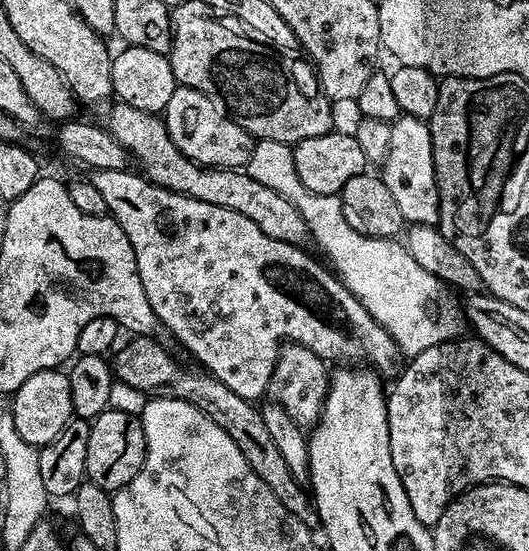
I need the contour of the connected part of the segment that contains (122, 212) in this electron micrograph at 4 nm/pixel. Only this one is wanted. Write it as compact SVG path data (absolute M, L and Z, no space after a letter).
M131 169L97 171L90 176L90 181L93 185L97 185L98 191L101 192L101 197L107 206L107 214L117 221L117 225L121 225L121 229L125 229L125 237L129 237L129 245L133 245L133 253L137 257L137 273L141 277L141 285L145 285L145 297L149 297L149 305L153 305L153 313L157 313L159 320L167 326L168 336L172 340L175 338L208 375L229 385L229 389L233 389L237 397L259 401L267 395L267 386L273 377L273 365L277 361L279 348L284 341L305 345L331 365L366 365L378 371L383 377L391 374L394 376L400 370L401 352L393 341L393 337L389 337L389 333L385 333L385 329L381 329L381 325L377 325L377 321L369 317L365 305L361 305L361 301L357 301L357 297L349 293L349 289L340 281L339 276L328 270L314 254L306 255L302 246L277 241L277 237L269 237L261 233L261 229L257 229L257 225L253 225L249 217L241 213L233 213L233 209L221 209L221 205L209 205L209 201L197 201L188 195L158 187L155 183L143 178L142 174Z

